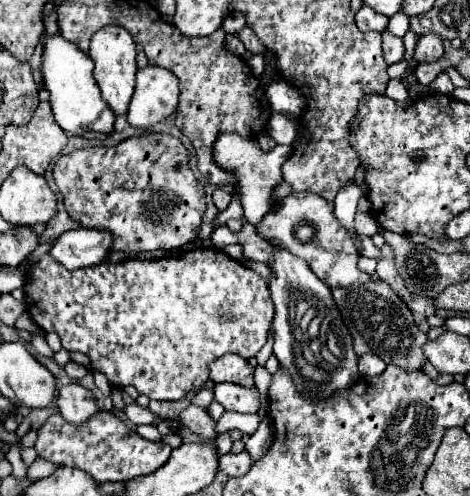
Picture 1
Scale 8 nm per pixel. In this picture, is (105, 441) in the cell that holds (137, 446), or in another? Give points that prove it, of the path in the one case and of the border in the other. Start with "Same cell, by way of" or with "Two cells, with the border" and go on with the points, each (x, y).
Same cell, by way of (138, 444)

